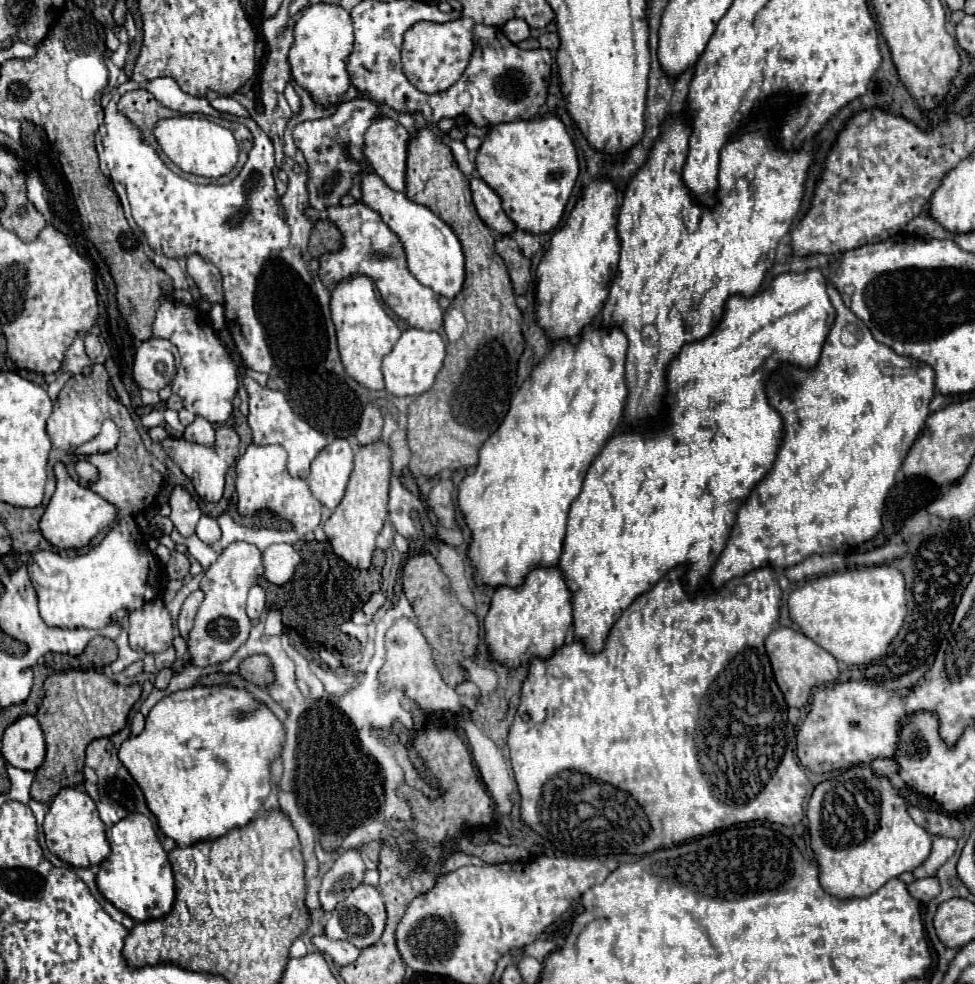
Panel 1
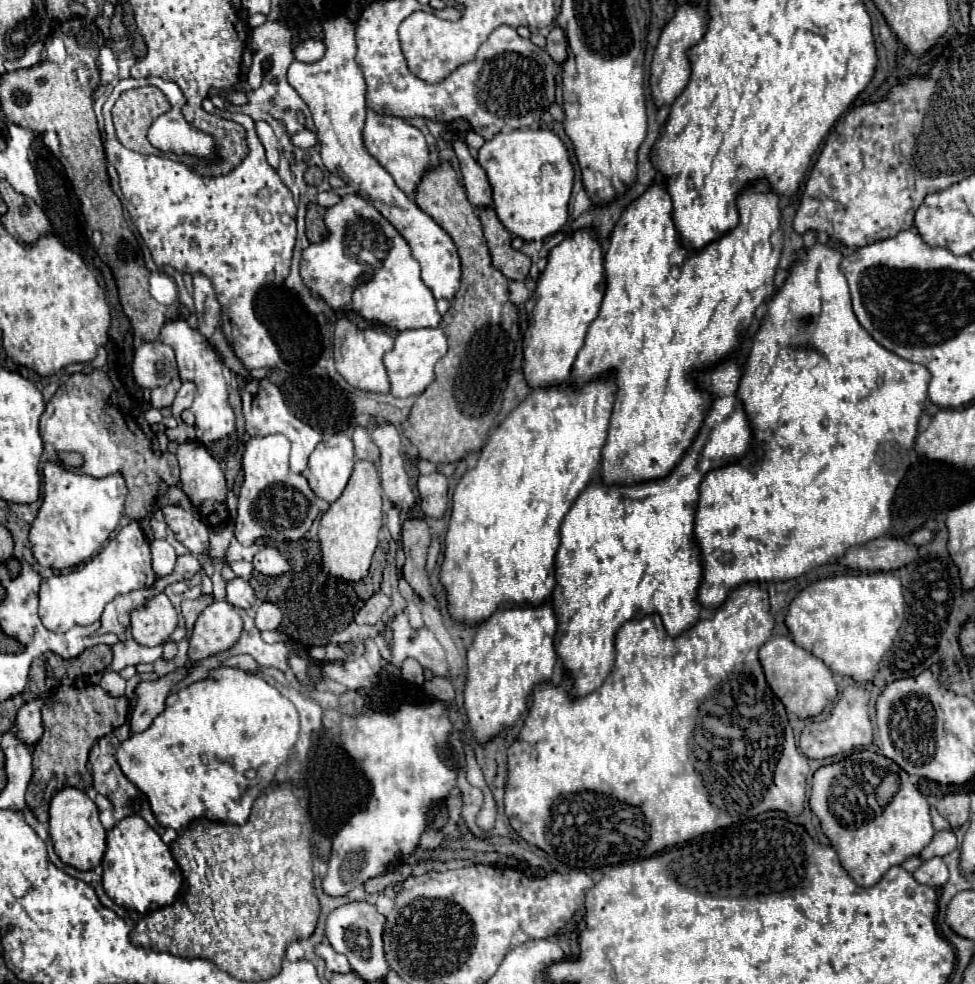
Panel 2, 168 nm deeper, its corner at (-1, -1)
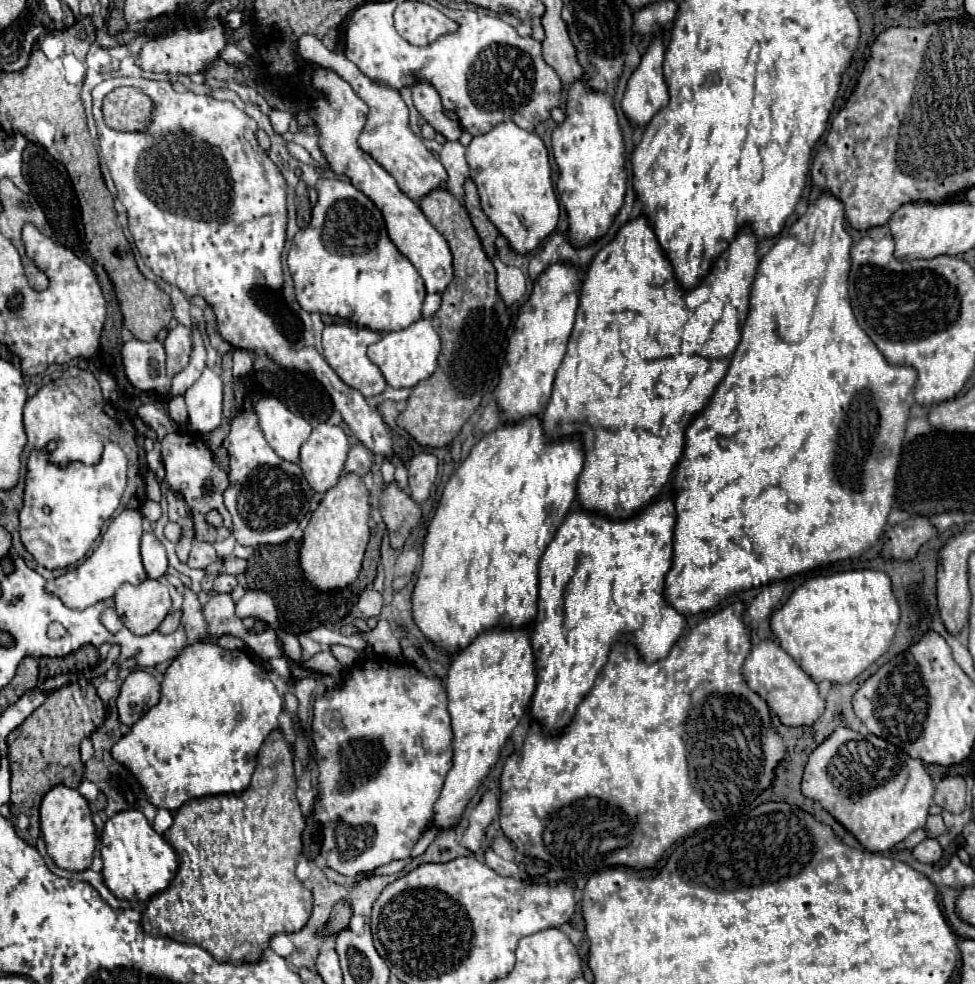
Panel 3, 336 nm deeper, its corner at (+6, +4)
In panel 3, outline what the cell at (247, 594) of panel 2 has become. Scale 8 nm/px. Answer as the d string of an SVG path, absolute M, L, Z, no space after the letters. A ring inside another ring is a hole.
M220 573L220 575L214 579L214 591L218 591L218 593L230 593L234 587L236 587L236 577L234 577L234 575Z

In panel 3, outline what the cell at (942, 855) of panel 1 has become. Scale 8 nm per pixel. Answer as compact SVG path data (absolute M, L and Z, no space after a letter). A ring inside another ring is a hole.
M930 815L926 827L930 831L930 837L938 837L940 833L944 833L944 823L942 823L942 817L940 815Z

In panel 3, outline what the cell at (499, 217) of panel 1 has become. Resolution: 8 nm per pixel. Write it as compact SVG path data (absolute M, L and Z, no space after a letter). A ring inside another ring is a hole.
M418 81L412 85L412 101L414 107L418 109L418 113L438 131L442 133L448 141L458 141L462 127L458 121L452 121L444 115L442 103L440 103L440 95L434 89L432 83L428 81Z

